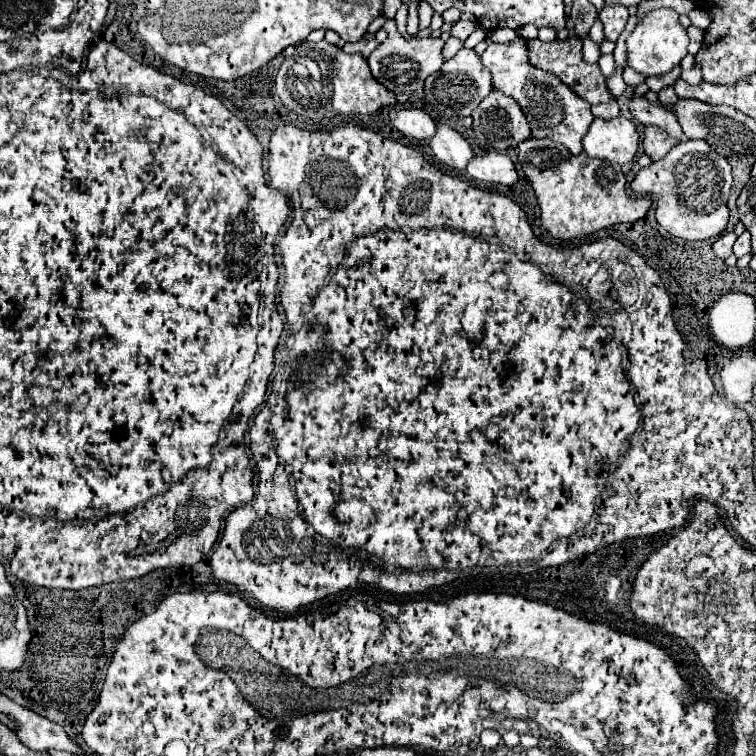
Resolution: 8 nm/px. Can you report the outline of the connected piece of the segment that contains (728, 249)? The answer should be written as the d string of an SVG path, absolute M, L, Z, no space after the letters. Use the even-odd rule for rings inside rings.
M724 232L724 234L720 234L716 238L716 242L712 244L712 248L714 248L714 252L716 252L718 258L726 260L732 254L732 244L734 242L736 242L736 234L734 232Z

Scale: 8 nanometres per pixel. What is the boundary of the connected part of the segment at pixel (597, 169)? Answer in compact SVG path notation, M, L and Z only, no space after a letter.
M528 138L518 144L518 162L532 182L542 208L542 224L562 240L582 238L600 228L622 222L636 222L646 216L652 202L646 196L630 196L622 168L608 160L588 158L586 152L574 156L566 146L548 138Z

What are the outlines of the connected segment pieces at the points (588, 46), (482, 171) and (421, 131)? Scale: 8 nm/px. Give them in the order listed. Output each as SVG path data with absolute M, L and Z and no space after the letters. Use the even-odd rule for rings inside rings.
M587 34L582 40L583 44L583 59L586 63L597 63L601 57L600 45L591 40L590 35Z
M486 152L482 156L474 156L466 168L466 174L476 184L512 186L518 182L514 162L500 152Z
M390 110L390 122L396 130L416 140L430 140L436 134L436 122L424 110Z

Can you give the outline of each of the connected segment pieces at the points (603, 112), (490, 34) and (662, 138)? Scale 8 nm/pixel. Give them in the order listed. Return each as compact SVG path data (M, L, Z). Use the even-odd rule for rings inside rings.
M610 102L610 104L598 104L598 106L592 106L592 114L596 118L602 118L602 120L612 120L620 114L620 108L616 102Z
M496 28L487 31L486 39L492 43L508 43L516 37L516 32L510 28Z
M644 128L642 148L652 160L666 156L672 146L674 146L674 140L670 140L670 136L666 136L666 132L662 132L662 128Z

